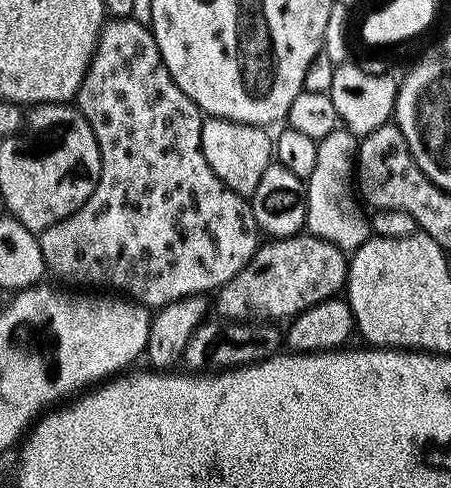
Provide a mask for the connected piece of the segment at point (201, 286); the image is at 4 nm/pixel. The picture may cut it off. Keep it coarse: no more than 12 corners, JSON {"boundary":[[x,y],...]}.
{"boundary":[[104,25],[75,105],[90,200],[47,273],[145,308],[256,254],[251,201],[150,32]]}

